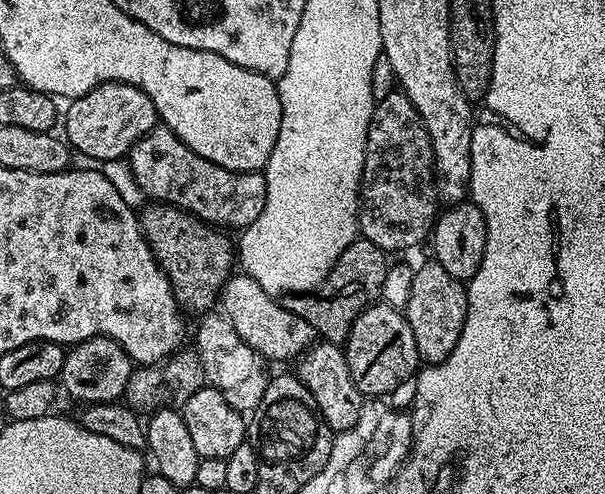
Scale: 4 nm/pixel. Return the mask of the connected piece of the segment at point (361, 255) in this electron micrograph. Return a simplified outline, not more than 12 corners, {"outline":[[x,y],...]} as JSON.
{"outline":[[357,237],[311,291],[283,296],[343,344],[381,298],[389,256]]}

